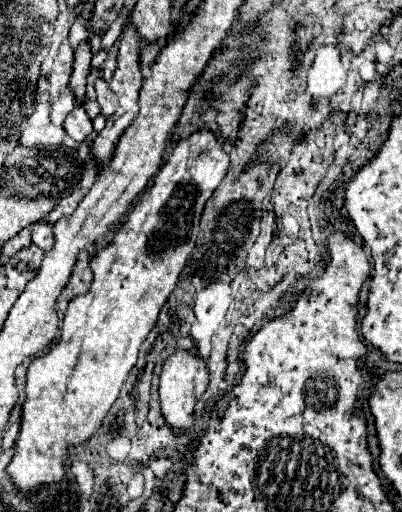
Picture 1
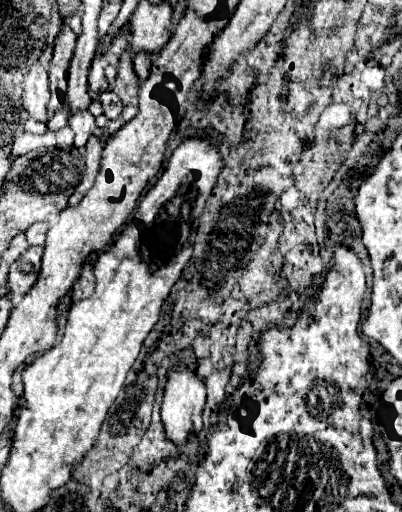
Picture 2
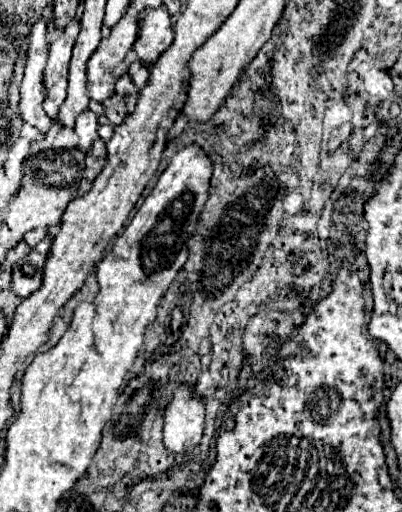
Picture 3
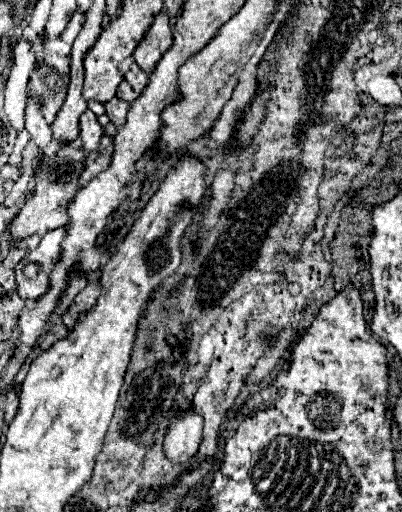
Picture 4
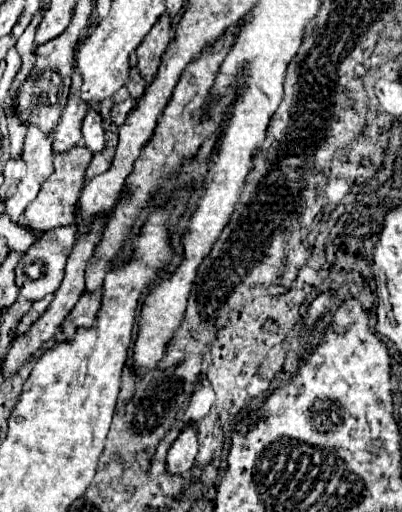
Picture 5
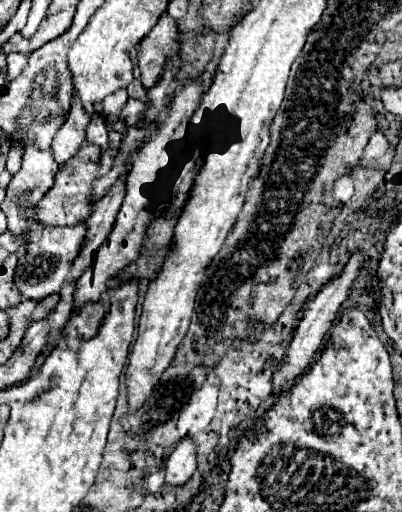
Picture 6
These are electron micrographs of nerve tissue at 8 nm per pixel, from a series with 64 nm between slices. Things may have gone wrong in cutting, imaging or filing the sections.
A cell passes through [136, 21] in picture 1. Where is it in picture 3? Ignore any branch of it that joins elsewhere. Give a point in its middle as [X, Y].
[156, 31]

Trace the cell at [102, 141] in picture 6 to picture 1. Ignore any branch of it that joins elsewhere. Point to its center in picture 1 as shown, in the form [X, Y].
[79, 125]

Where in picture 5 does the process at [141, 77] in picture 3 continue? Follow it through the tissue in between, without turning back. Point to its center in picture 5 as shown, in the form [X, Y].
[137, 86]

